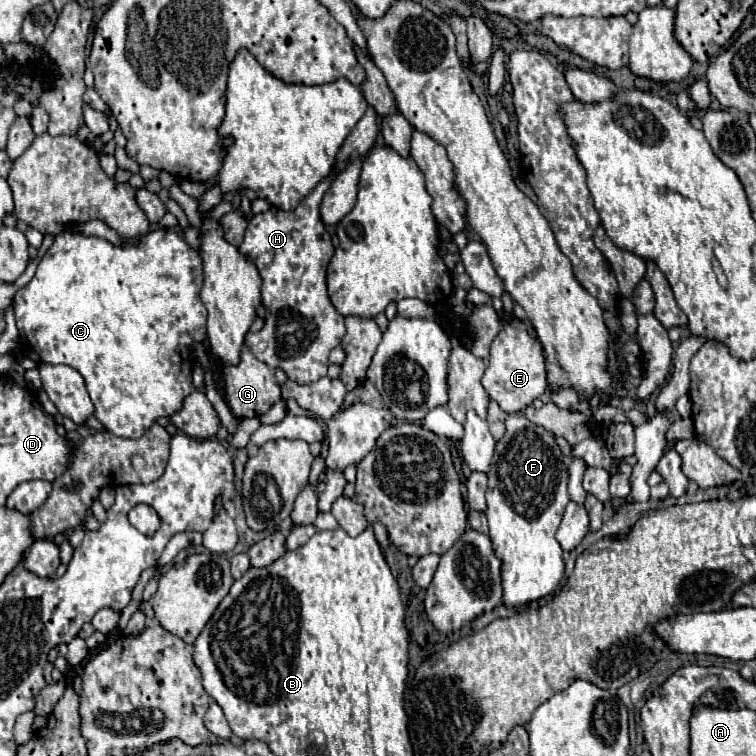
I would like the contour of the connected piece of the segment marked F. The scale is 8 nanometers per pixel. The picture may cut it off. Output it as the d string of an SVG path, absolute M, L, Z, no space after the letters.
M523 413L509 415L505 421L505 435L495 445L495 455L489 471L489 489L487 489L487 521L489 537L497 557L503 559L503 603L507 607L521 607L539 597L549 595L561 583L565 575L563 549L555 539L555 531L561 523L565 505L569 503L567 493L567 463L561 453L561 447L555 441L551 431L531 423Z

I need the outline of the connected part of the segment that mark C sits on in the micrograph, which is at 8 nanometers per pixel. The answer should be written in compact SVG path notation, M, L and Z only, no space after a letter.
M169 229L151 231L141 241L137 241L131 247L125 247L125 249L115 247L109 241L101 239L101 237L83 237L83 235L71 233L71 231L59 233L55 237L53 245L47 249L43 259L39 261L35 277L21 289L21 295L15 293L15 297L13 297L15 321L17 321L17 329L19 329L19 339L21 339L19 341L21 351L23 351L23 355L27 355L29 359L33 359L39 365L41 363L61 363L61 365L69 365L69 367L77 369L83 375L85 383L87 383L89 397L91 397L91 401L95 405L95 417L105 425L105 429L119 435L119 437L137 439L155 423L157 417L169 417L171 413L181 409L183 399L195 389L193 383L191 383L191 367L193 367L191 343L193 343L193 333L195 333L197 341L205 339L205 323L207 323L207 309L203 307L203 303L199 299L201 283L203 283L201 257L175 231L169 231Z

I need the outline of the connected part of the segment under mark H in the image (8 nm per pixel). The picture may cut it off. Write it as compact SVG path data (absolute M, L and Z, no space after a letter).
M335 175L325 177L293 211L283 211L283 209L269 209L265 213L253 215L247 231L245 231L245 239L239 245L239 251L243 255L247 255L259 275L261 275L261 297L263 297L263 307L267 311L265 315L265 327L259 333L249 333L245 337L245 345L251 349L251 353L267 363L269 367L279 367L287 373L287 377L291 381L297 383L313 383L321 377L327 375L327 367L329 367L329 351L335 349L341 343L341 337L345 335L345 317L335 311L329 295L327 295L327 285L325 285L325 277L327 277L327 263L331 261L333 255L333 245L331 245L331 237L325 231L325 225L319 219L319 203L323 193L329 189L331 181L335 179Z

